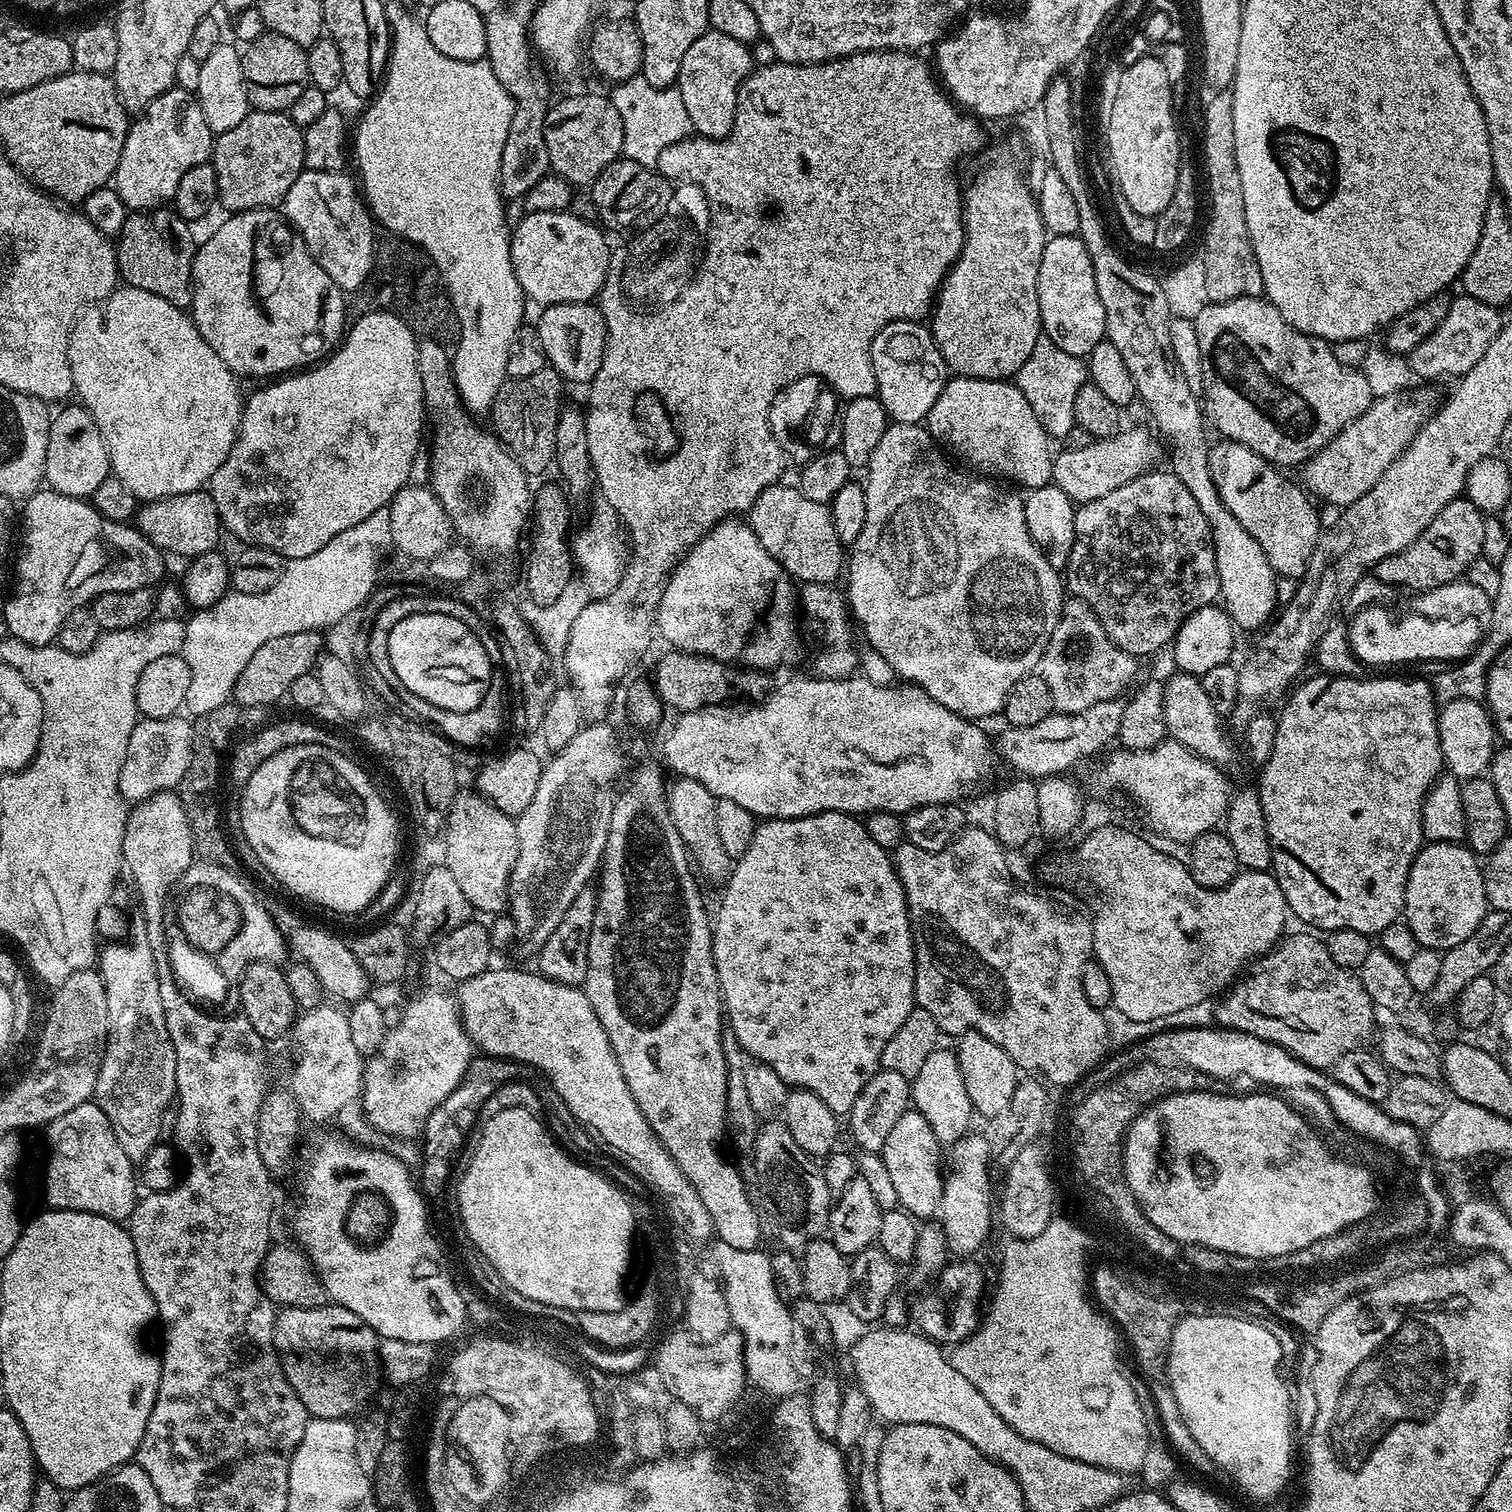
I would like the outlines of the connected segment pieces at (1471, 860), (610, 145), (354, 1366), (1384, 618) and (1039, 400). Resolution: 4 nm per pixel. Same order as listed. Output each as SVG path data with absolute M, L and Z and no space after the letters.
M1425 843L1410 866L1403 919L1422 948L1447 950L1466 942L1489 911L1481 861L1463 843Z
M596 92L568 96L551 105L545 114L545 140L549 166L555 175L573 186L590 186L610 166L621 159L624 150L622 118L614 110L614 102Z
M329 1302L317 1308L281 1307L276 1314L272 1343L276 1346L282 1370L290 1386L294 1386L294 1394L302 1398L302 1406L306 1406L309 1417L318 1420L355 1417L365 1407L363 1404L375 1394L376 1387L382 1384L376 1331L366 1326L366 1322L362 1322L362 1318L354 1314L354 1310L346 1310L340 1304Z
M1369 605L1366 608L1357 609L1353 613L1354 618L1348 622L1348 645L1361 665L1390 666L1404 662L1442 662L1441 664L1454 664L1469 659L1479 647L1484 637L1484 626L1476 618L1462 619L1428 619L1415 612L1409 616L1396 619L1381 605Z
M1040 339L1030 350L1030 358L1022 362L1022 366L1016 372L1014 382L1022 390L1026 402L1030 402L1030 410L1042 422L1049 437L1068 436L1077 427L1074 414L1074 402L1078 398L1078 390L1082 390L1084 384L1089 383L1088 365L1081 357L1074 354L1066 354L1062 346L1058 346L1053 340Z

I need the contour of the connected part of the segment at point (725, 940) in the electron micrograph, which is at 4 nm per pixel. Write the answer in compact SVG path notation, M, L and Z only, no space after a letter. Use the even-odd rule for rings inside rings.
M815 812L812 816L761 819L754 830L750 846L735 861L734 867L723 885L723 887L725 886L724 897L720 900L720 909L714 912L712 926L712 960L716 963L720 994L724 997L724 1010L727 1023L730 1025L731 1035L732 1032L736 1035L737 1042L752 1055L753 1059L767 1063L778 1074L778 1078L785 1080L793 1089L818 1094L818 1098L822 1098L822 1102L826 1102L826 1106L830 1106L830 1110L838 1118L847 1117L848 1111L854 1106L854 1102L858 1098L858 1094L862 1094L865 1079L881 1071L880 1059L882 1058L882 1050L886 1050L886 1042L890 1042L890 1038L894 1038L894 1030L898 1030L898 1026L902 1026L902 1022L906 1022L906 1018L912 1013L916 1004L916 943L912 937L912 919L908 916L908 903L906 902L904 887L896 873L896 865L889 849L878 846L878 842L874 842L874 838L870 838L867 827L861 821L859 824L856 820L859 819L847 812Z

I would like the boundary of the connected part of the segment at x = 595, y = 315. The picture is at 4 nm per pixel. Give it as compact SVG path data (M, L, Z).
M595 303L549 304L543 309L540 321L534 324L542 342L544 359L565 381L587 385L598 374L608 341L604 316Z

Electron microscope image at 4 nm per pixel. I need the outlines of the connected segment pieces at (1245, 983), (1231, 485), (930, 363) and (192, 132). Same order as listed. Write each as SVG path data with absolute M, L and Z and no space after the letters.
M1308 930L1300 931L1304 932L1285 935L1271 952L1265 952L1252 961L1247 971L1227 989L1226 995L1219 1001L1221 1004L1216 1008L1215 1023L1277 1044L1304 1064L1328 1070L1334 1062L1338 1062L1338 1058L1342 1058L1342 1054L1365 1047L1371 1036L1373 1039L1378 1012L1372 1007L1370 994L1362 990L1359 975L1353 969L1338 966L1338 962L1330 958L1330 950L1326 950L1319 935Z
M1219 443L1211 445L1208 465L1214 486L1222 502L1226 502L1226 510L1230 510L1230 514L1234 514L1234 518L1246 526L1254 542L1262 546L1262 554L1270 558L1270 566L1276 571L1277 577L1303 577L1322 531L1313 497L1297 481L1296 485L1294 481L1287 480L1283 471L1254 454L1254 450L1241 444Z
M895 320L876 335L872 340L872 373L876 379L875 395L879 396L889 421L898 424L920 424L927 421L934 402L938 402L938 394L942 394L944 385L950 379L948 363L932 341L931 331L915 320Z
M171 87L154 102L150 102L131 121L126 142L122 146L122 158L116 167L114 187L128 210L151 210L175 201L178 182L182 182L182 174L199 164L209 163L212 155L214 134L210 126L206 126L206 118L202 118L202 106L193 93L178 87Z

